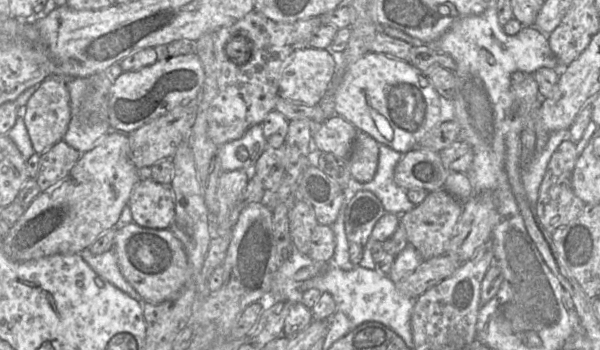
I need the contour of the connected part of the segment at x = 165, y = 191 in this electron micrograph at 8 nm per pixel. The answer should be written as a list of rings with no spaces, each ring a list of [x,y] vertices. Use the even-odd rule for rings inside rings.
[[[149,176],[141,177],[136,183],[128,205],[133,222],[145,228],[169,229],[175,216],[175,199],[170,186]]]

